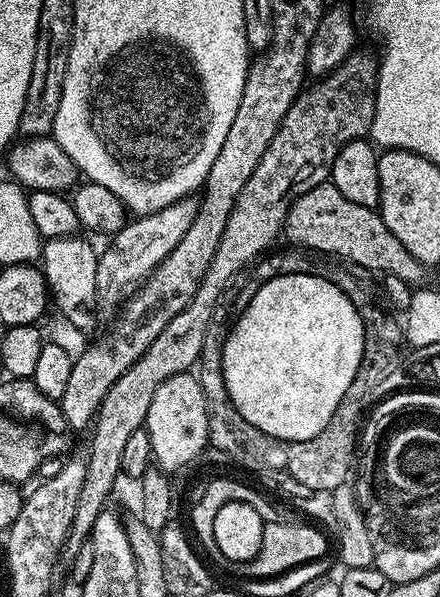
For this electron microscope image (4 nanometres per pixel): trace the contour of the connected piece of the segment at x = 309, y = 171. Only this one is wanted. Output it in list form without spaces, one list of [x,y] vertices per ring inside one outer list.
[[[357,50],[346,57],[335,71],[310,83],[302,91],[291,110],[287,110],[282,118],[275,138],[271,138],[271,146],[263,150],[263,158],[259,158],[255,174],[251,174],[251,178],[247,178],[247,186],[239,190],[239,198],[235,198],[235,206],[227,218],[215,258],[211,258],[211,266],[201,279],[195,298],[191,298],[183,311],[163,326],[163,334],[159,334],[159,338],[155,338],[144,354],[114,382],[111,390],[107,390],[91,430],[93,438],[88,447],[87,476],[79,492],[70,532],[59,554],[60,567],[72,569],[79,550],[88,543],[95,519],[106,509],[105,500],[110,496],[117,476],[120,477],[124,447],[131,435],[144,427],[155,390],[159,390],[167,378],[190,371],[198,363],[212,312],[219,307],[220,300],[217,299],[221,291],[245,267],[248,269],[277,235],[282,235],[285,220],[289,217],[289,205],[307,194],[307,190],[315,190],[315,186],[326,183],[332,177],[333,163],[339,150],[343,150],[347,142],[370,135],[377,105],[377,66],[378,61],[374,57],[372,60],[367,53]]]

